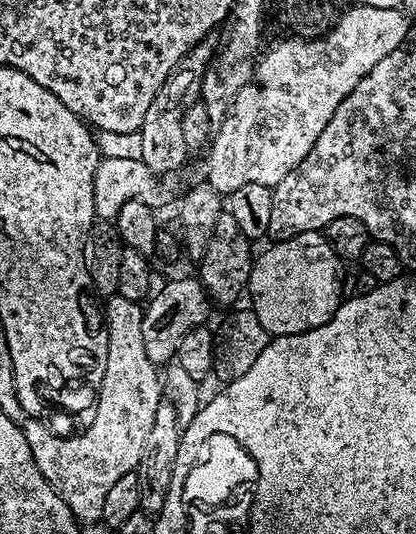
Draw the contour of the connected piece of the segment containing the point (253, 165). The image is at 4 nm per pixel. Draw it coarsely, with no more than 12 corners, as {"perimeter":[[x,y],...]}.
{"perimeter":[[287,36],[209,146],[226,196],[303,164],[345,96]]}

